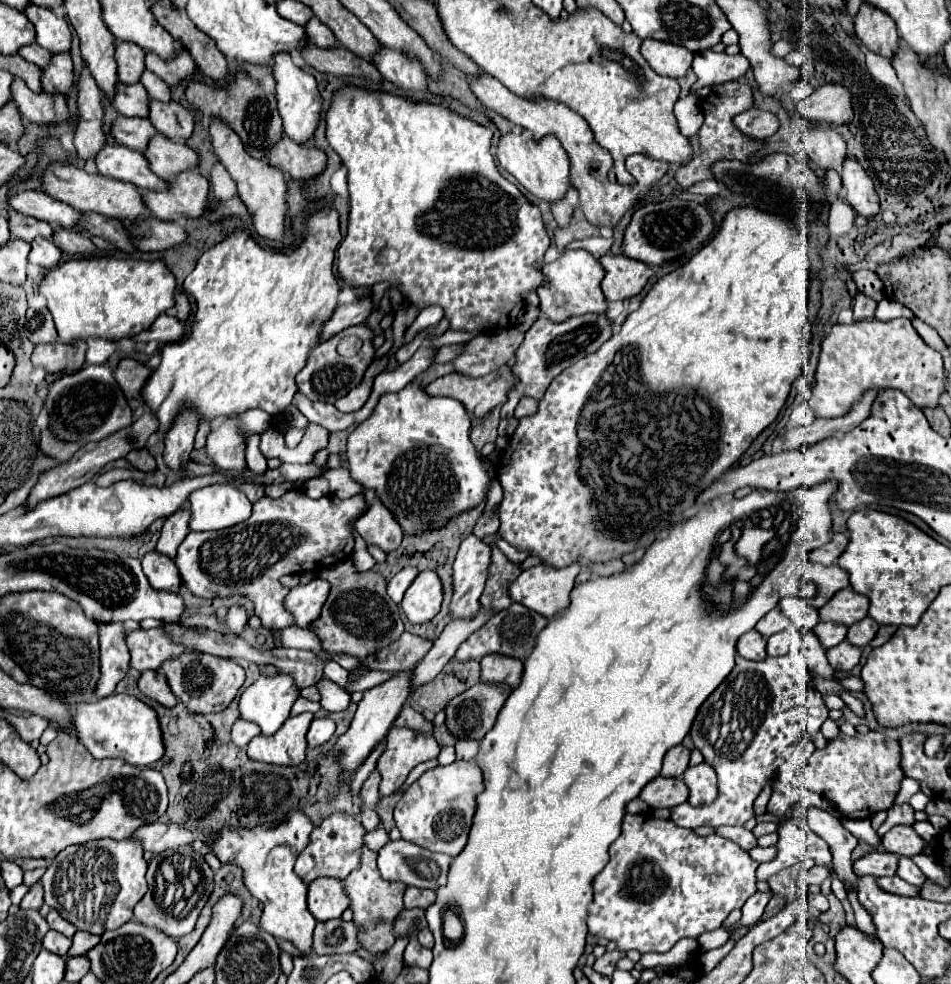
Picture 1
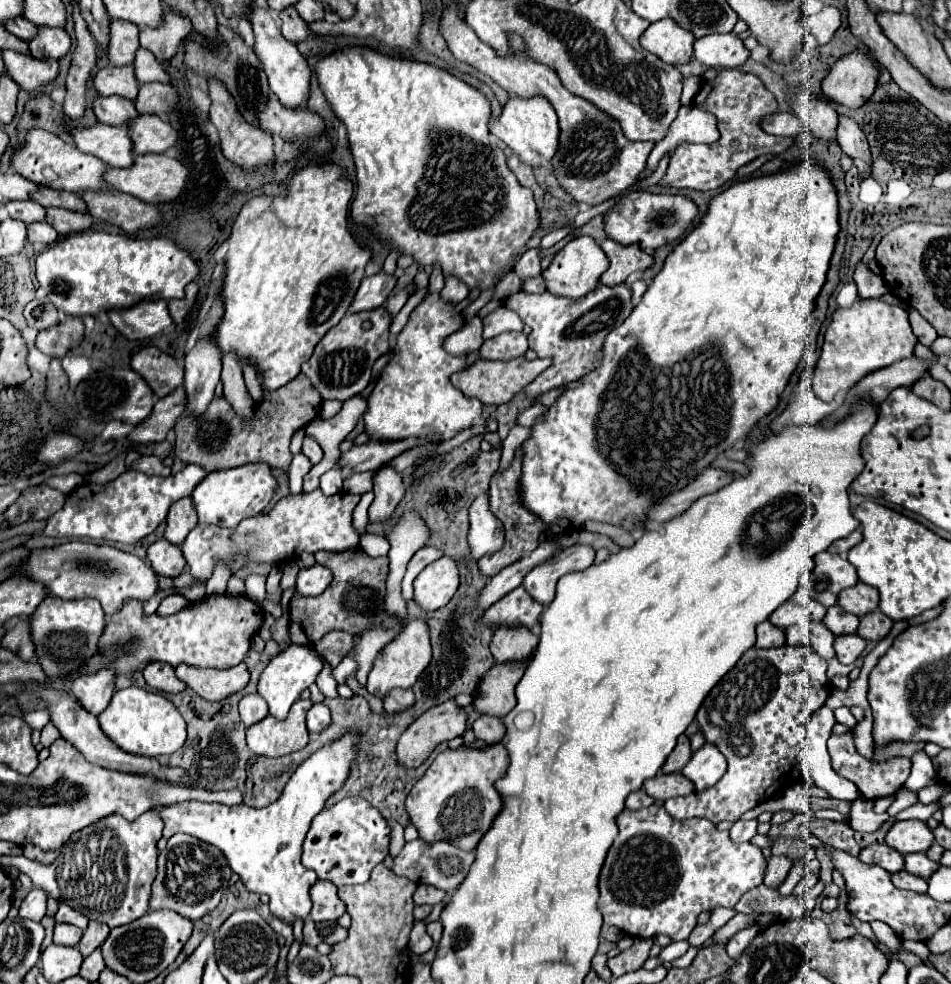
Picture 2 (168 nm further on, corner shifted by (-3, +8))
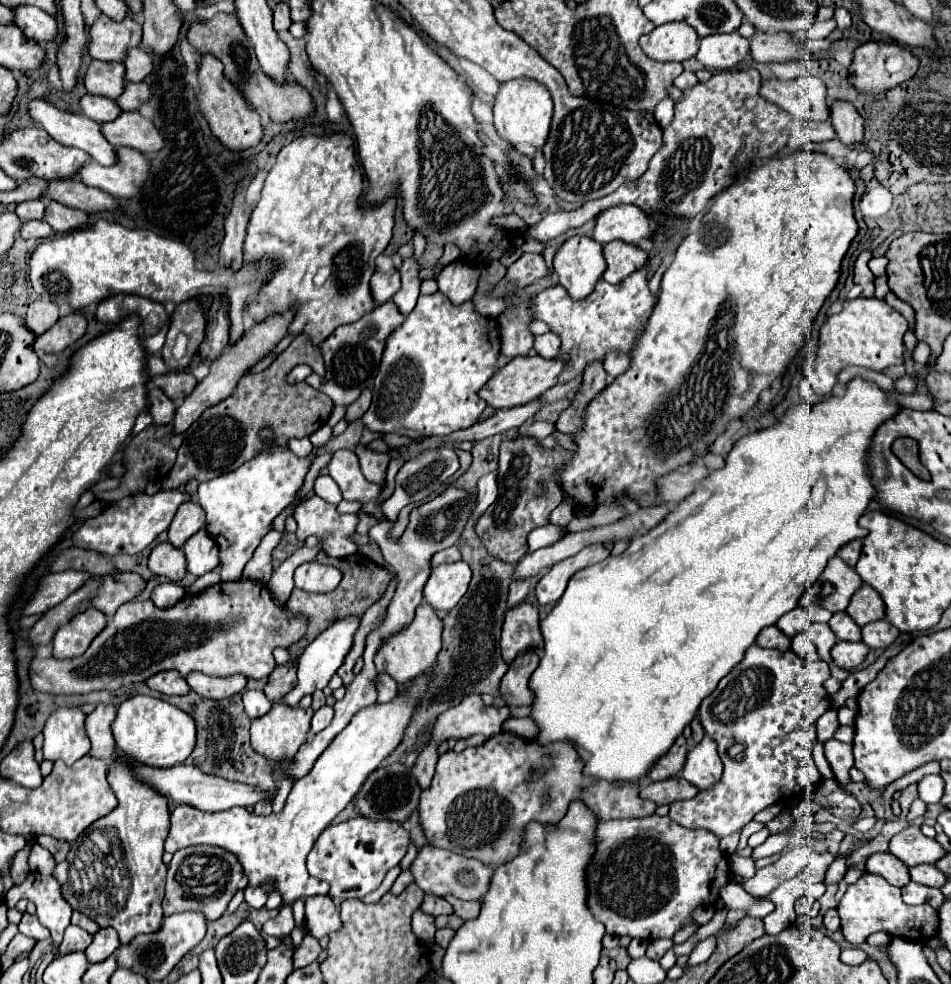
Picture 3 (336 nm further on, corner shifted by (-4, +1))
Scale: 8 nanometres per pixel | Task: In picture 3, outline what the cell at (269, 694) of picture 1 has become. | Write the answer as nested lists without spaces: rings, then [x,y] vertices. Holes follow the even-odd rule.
[[[361,616],[341,618],[341,620],[333,622],[327,630],[323,630],[323,632],[303,650],[303,654],[299,656],[299,672],[297,672],[297,674],[299,674],[299,682],[297,682],[297,686],[295,686],[281,702],[289,704],[289,706],[297,706],[303,696],[313,694],[315,690],[323,690],[323,688],[329,684],[329,680],[335,676],[335,672],[339,670],[339,666],[343,664],[347,652],[351,650],[351,646],[353,646],[353,636],[355,636],[359,624],[361,624]]]

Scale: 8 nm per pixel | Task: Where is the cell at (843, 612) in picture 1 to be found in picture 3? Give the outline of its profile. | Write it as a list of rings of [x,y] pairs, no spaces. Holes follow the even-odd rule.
[[[863,584],[857,594],[853,594],[849,606],[847,606],[847,614],[859,624],[865,626],[873,620],[881,620],[885,618],[885,602],[879,596],[877,590],[873,590],[869,584]]]

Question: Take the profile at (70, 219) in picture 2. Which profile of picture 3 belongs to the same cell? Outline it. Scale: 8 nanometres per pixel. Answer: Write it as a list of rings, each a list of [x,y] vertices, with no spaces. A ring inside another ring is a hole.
[[[49,202],[45,208],[45,222],[59,234],[63,234],[65,230],[77,230],[81,226],[87,224],[87,214],[77,210],[77,208],[69,208],[61,202]]]

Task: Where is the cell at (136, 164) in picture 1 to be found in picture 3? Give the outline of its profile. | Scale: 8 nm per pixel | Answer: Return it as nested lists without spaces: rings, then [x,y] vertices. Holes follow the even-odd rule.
[[[39,98],[29,102],[29,116],[37,124],[41,124],[57,142],[61,142],[63,146],[85,150],[101,166],[111,166],[111,162],[115,160],[115,148],[105,142],[101,124],[97,124],[95,120],[83,114],[59,110]]]

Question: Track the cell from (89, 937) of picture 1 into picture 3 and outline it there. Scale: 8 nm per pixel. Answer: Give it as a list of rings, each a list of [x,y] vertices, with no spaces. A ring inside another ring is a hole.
[[[101,928],[95,936],[93,936],[93,942],[87,946],[85,954],[89,958],[89,962],[103,962],[105,958],[109,958],[117,948],[121,946],[119,942],[119,936],[113,928]]]

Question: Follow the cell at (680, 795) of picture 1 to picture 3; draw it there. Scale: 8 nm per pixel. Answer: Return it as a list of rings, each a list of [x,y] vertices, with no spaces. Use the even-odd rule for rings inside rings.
[[[671,776],[667,780],[661,780],[661,782],[653,782],[649,786],[645,786],[639,796],[643,800],[651,800],[655,804],[673,804],[675,800],[689,800],[697,794],[699,790],[685,782],[681,776]]]

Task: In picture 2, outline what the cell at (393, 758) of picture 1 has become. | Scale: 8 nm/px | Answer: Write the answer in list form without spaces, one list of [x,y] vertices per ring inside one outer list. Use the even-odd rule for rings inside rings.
[[[446,701],[440,707],[432,707],[420,715],[412,727],[408,727],[396,745],[398,765],[418,767],[436,745],[462,735],[466,729],[466,715],[456,707],[454,701]]]

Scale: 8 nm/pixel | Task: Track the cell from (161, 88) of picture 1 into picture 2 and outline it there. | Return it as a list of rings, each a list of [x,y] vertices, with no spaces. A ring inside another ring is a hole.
[[[138,49],[136,59],[134,59],[134,71],[136,71],[136,79],[140,83],[154,83],[154,81],[158,81],[158,83],[170,83],[170,77],[162,69],[162,65],[146,49]]]

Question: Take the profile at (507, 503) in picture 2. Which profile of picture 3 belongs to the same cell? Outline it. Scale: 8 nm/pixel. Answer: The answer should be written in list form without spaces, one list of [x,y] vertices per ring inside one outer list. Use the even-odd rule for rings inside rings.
[[[503,436],[499,454],[499,498],[475,524],[475,532],[489,554],[495,554],[495,558],[509,564],[519,562],[527,554],[527,534],[533,528],[545,526],[551,510],[563,502],[557,470],[567,466],[571,462],[569,458],[571,454],[565,448],[543,448],[533,436]]]

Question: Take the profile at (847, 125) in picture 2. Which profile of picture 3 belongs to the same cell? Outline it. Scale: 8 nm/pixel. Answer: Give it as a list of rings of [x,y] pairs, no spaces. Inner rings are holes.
[[[835,100],[831,106],[831,122],[837,130],[837,138],[845,144],[853,144],[863,138],[863,118],[855,106],[847,100]]]

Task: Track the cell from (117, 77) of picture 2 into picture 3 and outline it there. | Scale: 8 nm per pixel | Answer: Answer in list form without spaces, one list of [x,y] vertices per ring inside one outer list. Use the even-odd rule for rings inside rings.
[[[91,60],[87,66],[87,72],[83,76],[85,88],[89,94],[105,96],[105,98],[117,98],[121,90],[125,88],[125,70],[121,62],[101,62]]]

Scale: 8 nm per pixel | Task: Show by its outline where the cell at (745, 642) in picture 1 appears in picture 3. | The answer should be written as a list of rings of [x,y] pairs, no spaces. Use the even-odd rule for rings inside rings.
[[[769,626],[769,628],[761,630],[761,634],[757,636],[755,644],[761,646],[761,648],[775,648],[775,650],[785,652],[791,646],[791,638],[785,636],[777,626]]]

